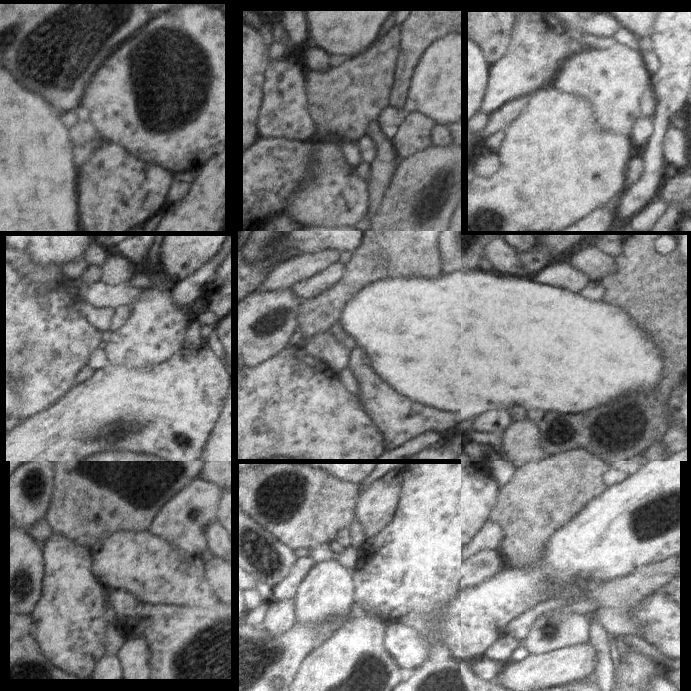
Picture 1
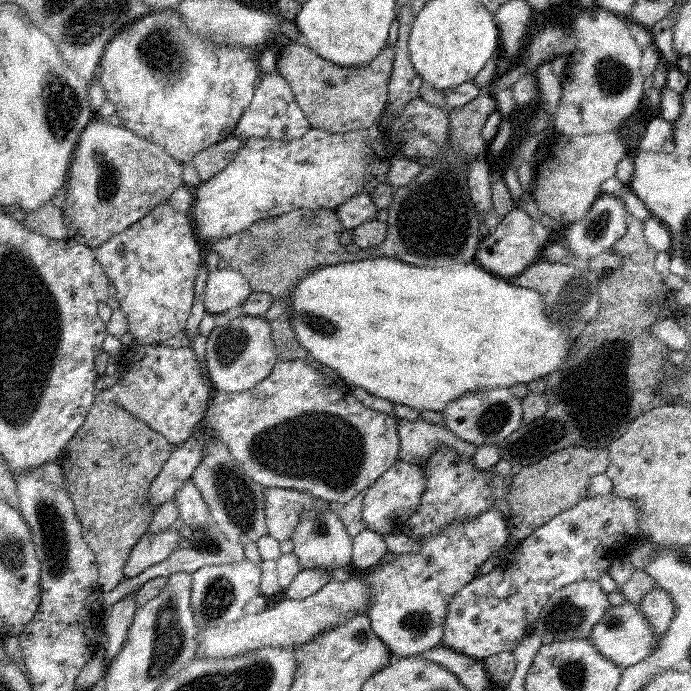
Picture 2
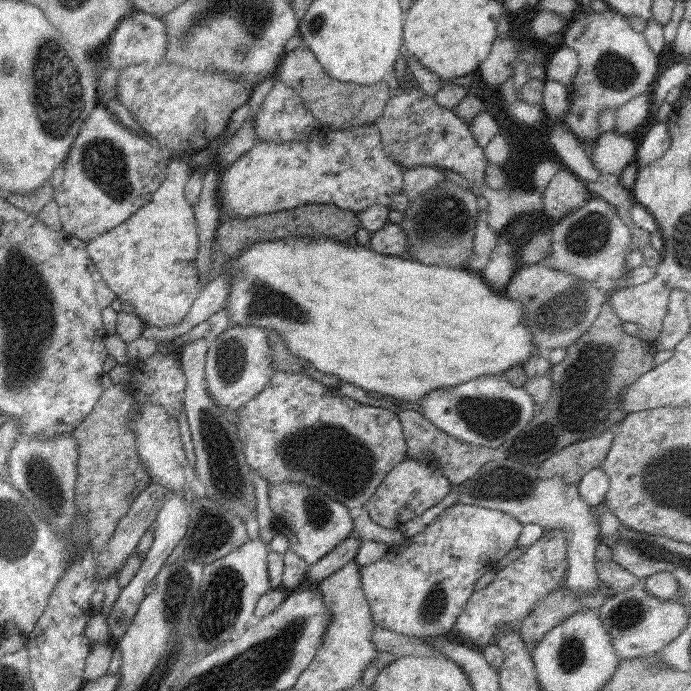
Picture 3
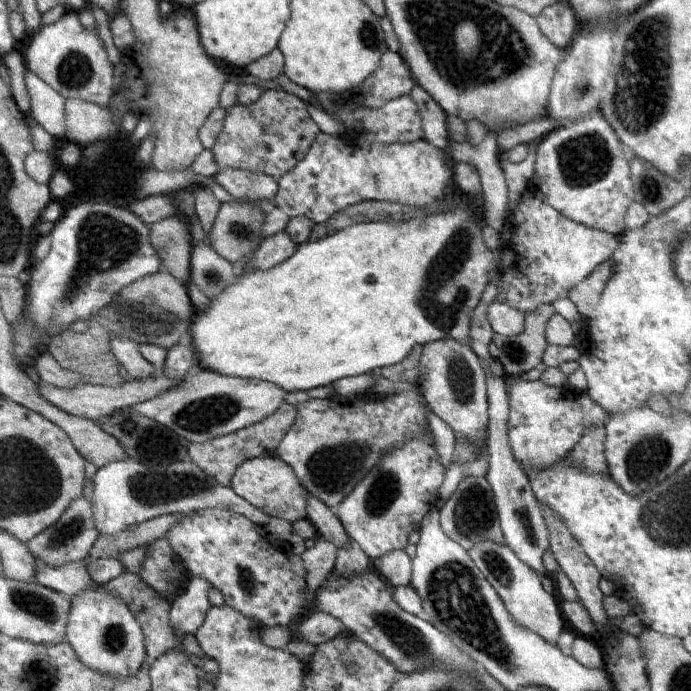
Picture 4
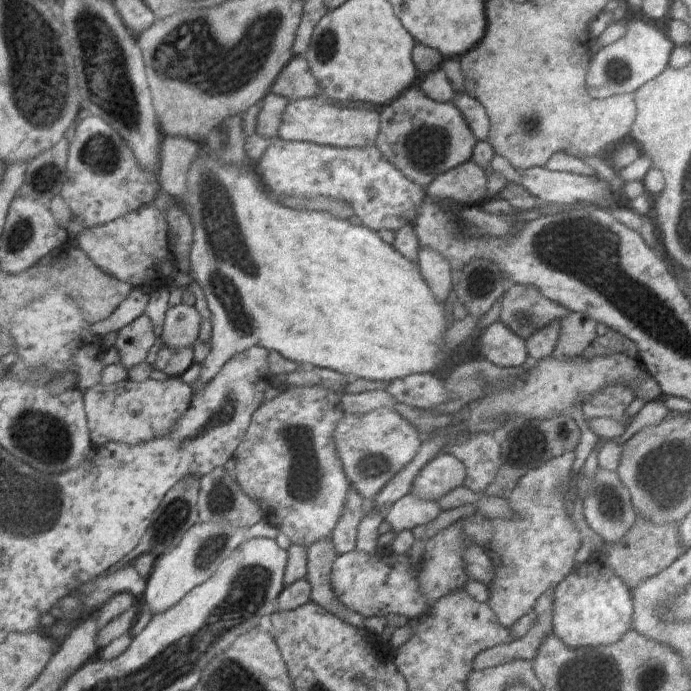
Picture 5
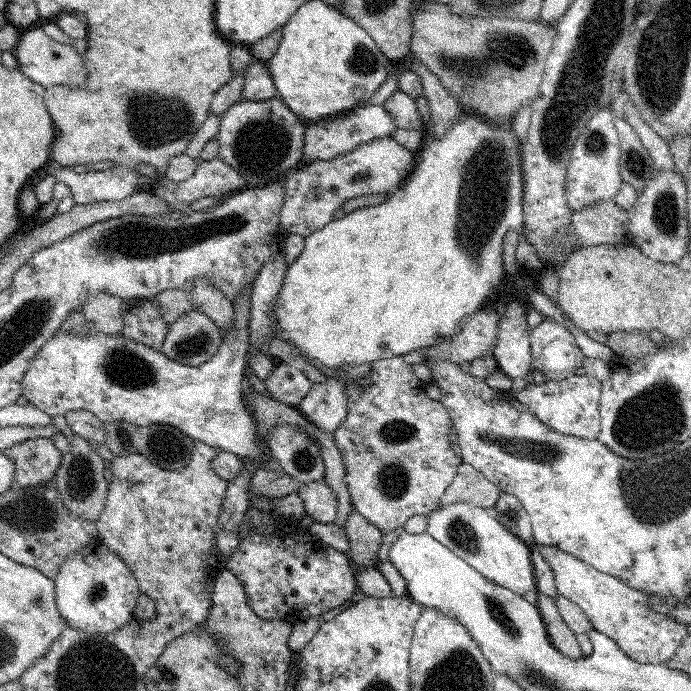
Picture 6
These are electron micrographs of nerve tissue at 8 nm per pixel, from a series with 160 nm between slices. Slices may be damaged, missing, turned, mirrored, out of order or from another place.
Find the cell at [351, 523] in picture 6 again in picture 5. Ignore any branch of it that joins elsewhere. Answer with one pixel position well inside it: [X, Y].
[322, 555]

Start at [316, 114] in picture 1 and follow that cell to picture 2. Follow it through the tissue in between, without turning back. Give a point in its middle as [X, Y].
[347, 100]

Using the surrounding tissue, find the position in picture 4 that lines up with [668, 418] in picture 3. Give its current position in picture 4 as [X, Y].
[22, 418]

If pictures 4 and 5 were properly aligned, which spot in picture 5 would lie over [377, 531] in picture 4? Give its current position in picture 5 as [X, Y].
[313, 531]

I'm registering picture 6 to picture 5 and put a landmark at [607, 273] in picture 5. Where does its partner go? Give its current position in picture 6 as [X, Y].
[83, 273]

